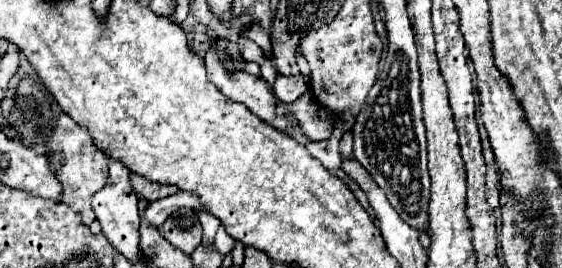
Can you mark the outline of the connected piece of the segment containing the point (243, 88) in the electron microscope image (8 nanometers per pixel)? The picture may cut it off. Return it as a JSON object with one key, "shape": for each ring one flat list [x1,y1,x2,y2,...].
{"shape":[[215,39,215,43,205,51,205,65,207,65,207,73,209,73,209,81,213,81,213,85,217,85,221,89,221,93,225,93,229,99,233,101,239,101,243,105,247,105,257,117,261,117,263,121,271,123,273,127,285,131,289,125,293,125,293,121,289,121,285,115,277,117,275,115,275,97,273,97,273,91,271,87,265,83,263,77,255,77,255,75,249,75,247,71,235,71,235,73,227,73,223,61,221,61,221,55,227,53,221,39]]}

